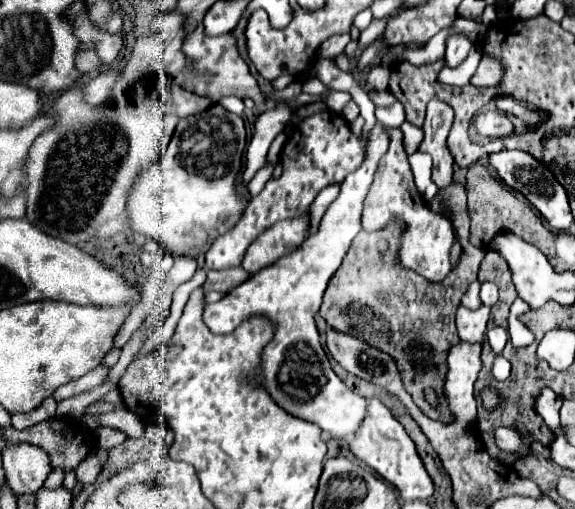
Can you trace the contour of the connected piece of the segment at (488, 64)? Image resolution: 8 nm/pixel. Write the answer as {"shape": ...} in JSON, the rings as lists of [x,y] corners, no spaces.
{"shape":[[[482,55],[482,61],[480,61],[480,65],[478,65],[478,71],[474,73],[474,77],[472,77],[472,85],[474,87],[480,87],[480,85],[498,85],[498,81],[504,77],[504,67],[496,61],[496,59],[492,59],[490,55]]]}

